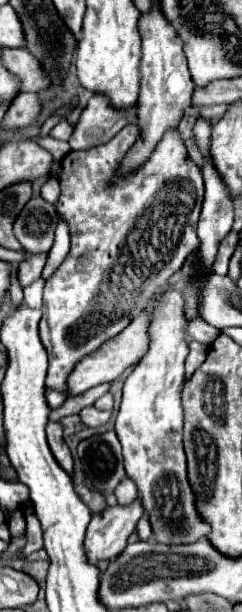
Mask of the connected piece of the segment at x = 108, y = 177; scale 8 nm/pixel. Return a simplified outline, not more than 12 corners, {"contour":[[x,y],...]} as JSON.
{"contour":[[163,134],[61,160],[71,250],[45,282],[45,386],[129,322],[199,246],[203,186]]}

